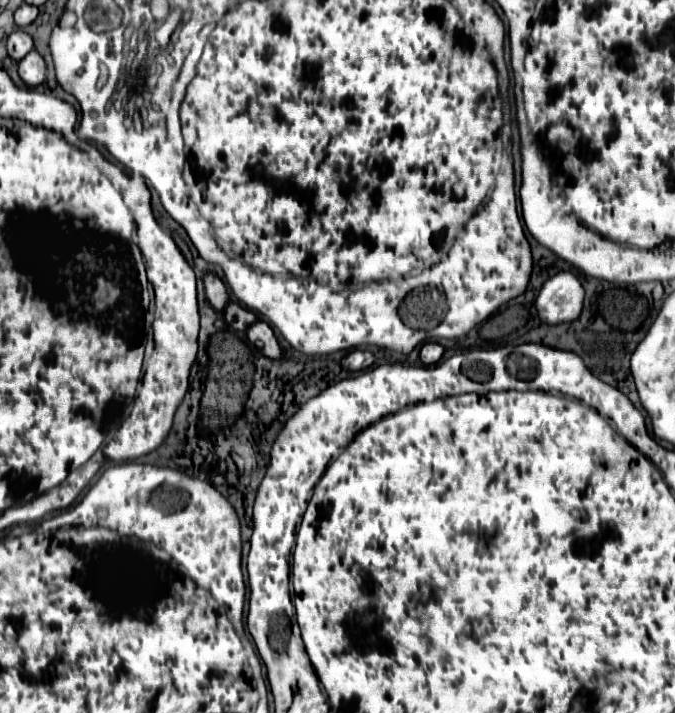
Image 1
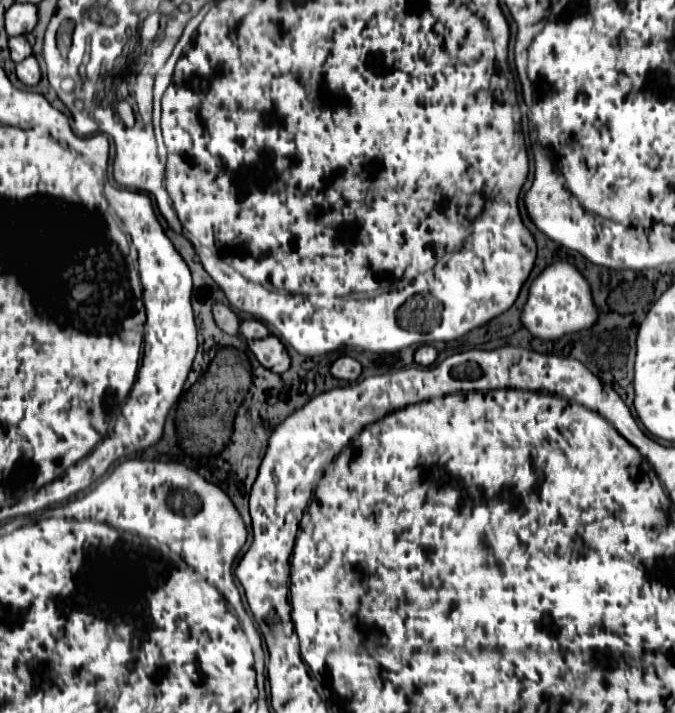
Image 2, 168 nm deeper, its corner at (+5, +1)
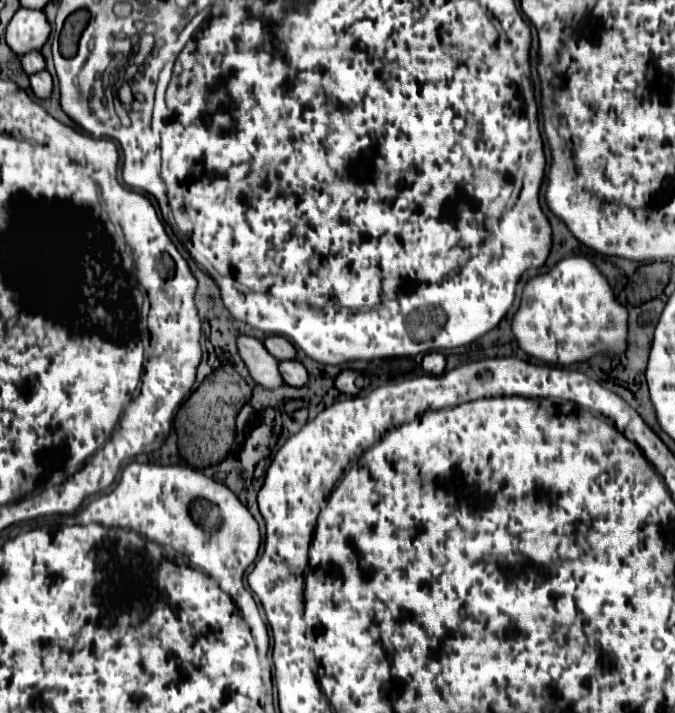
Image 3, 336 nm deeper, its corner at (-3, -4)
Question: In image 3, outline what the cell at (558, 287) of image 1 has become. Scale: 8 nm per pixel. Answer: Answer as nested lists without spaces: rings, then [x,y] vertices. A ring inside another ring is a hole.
[[[572,256],[560,260],[550,272],[534,276],[526,282],[520,310],[512,320],[512,332],[520,344],[520,348],[544,362],[556,364],[572,364],[580,360],[588,360],[598,352],[620,354],[626,350],[626,332],[628,332],[628,312],[620,306],[608,286],[606,278],[596,270],[596,266],[584,256]]]

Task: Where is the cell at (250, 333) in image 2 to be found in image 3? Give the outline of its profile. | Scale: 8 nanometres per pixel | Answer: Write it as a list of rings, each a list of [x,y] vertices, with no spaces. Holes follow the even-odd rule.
[[[270,336],[270,338],[266,338],[262,344],[264,344],[266,350],[268,350],[274,358],[278,358],[278,360],[288,360],[288,358],[294,358],[294,356],[296,356],[294,346],[292,346],[286,338],[282,338],[282,336]]]

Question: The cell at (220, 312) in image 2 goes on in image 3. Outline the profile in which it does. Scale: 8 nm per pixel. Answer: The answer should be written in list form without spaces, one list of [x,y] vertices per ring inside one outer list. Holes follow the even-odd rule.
[[[242,334],[242,336],[238,336],[236,344],[238,344],[238,352],[240,352],[244,364],[248,366],[252,378],[258,384],[262,384],[266,388],[276,388],[284,382],[278,372],[278,360],[272,354],[268,354],[268,350],[264,348],[264,344],[260,340]]]

